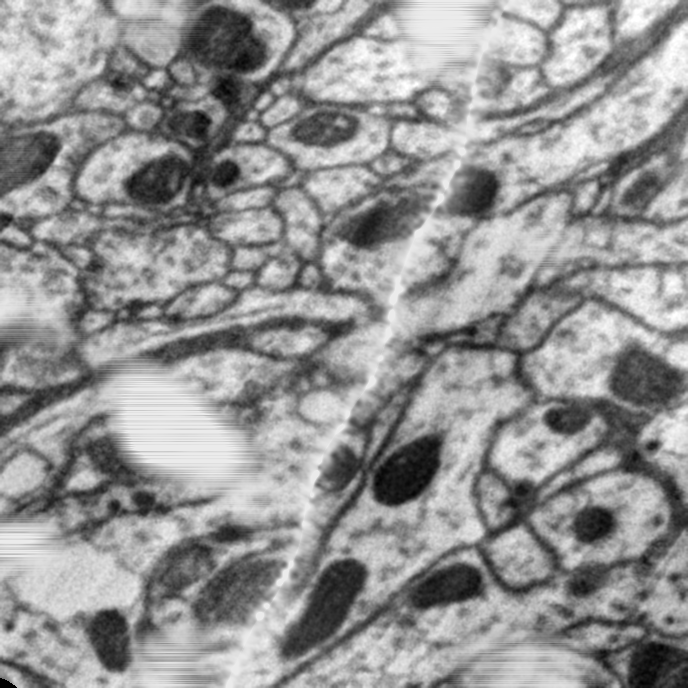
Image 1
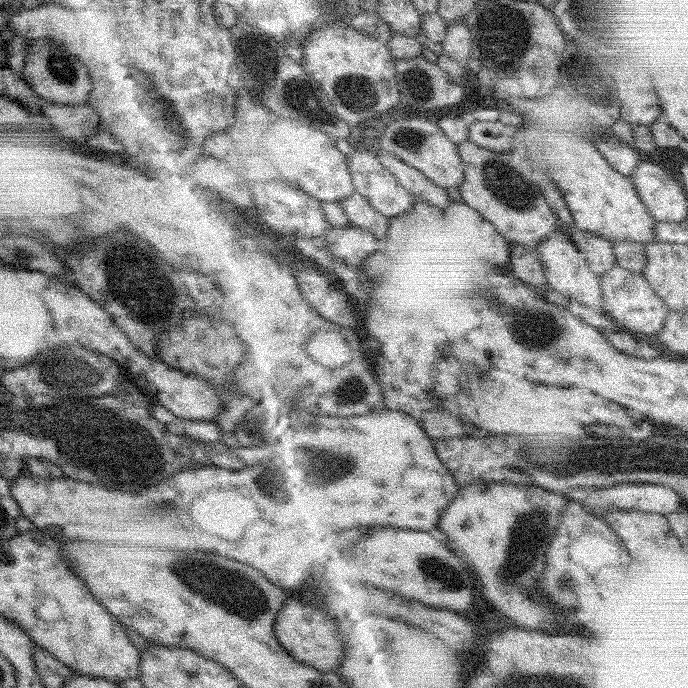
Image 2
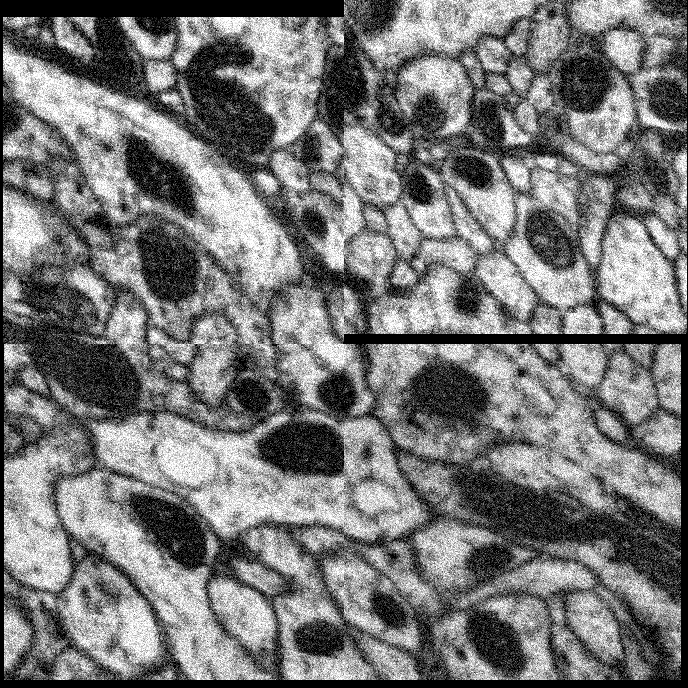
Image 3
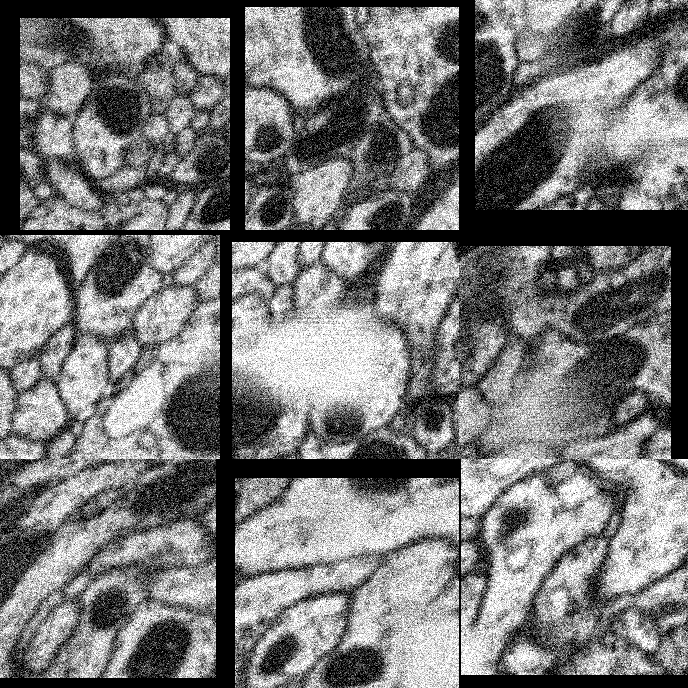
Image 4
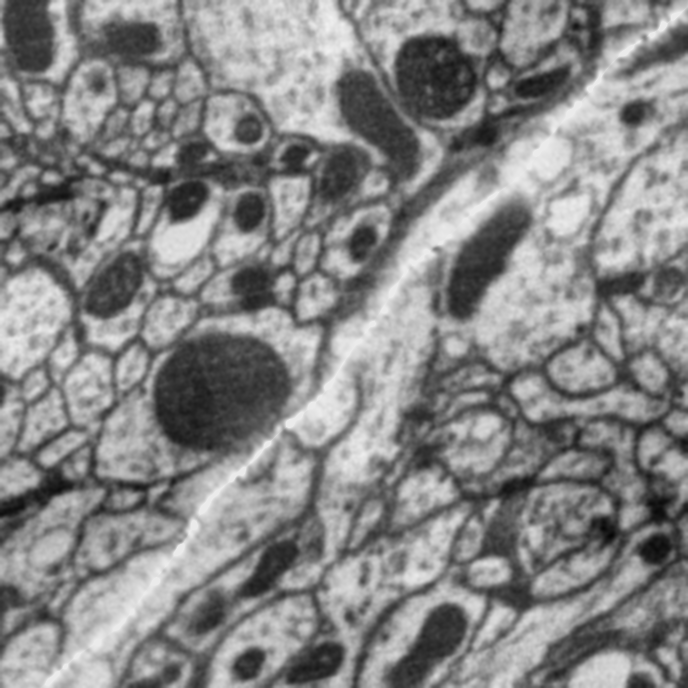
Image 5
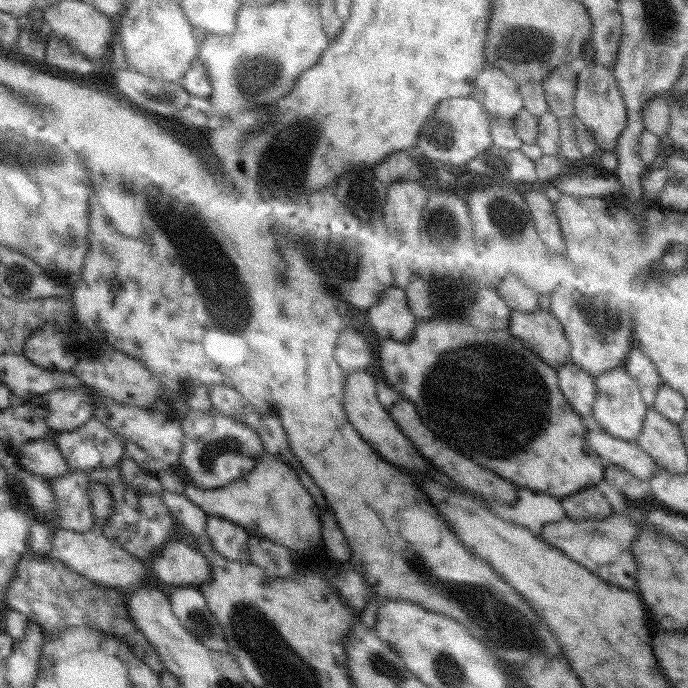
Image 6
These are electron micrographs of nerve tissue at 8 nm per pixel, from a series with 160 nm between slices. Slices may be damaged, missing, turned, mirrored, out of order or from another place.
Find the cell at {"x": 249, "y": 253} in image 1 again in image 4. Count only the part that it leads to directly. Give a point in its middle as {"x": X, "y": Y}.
{"x": 282, "y": 268}

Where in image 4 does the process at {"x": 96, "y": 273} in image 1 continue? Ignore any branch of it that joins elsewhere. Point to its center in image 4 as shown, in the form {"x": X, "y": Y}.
{"x": 317, "y": 194}

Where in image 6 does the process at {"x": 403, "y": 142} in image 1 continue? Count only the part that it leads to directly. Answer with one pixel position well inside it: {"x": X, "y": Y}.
{"x": 620, "y": 409}

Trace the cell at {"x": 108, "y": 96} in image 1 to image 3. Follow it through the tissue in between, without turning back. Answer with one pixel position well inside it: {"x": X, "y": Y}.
{"x": 492, "y": 52}

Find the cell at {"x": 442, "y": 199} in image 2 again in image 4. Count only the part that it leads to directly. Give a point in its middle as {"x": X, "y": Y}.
{"x": 196, "y": 265}

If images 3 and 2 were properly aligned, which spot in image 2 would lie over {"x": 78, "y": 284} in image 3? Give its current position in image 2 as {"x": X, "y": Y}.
{"x": 68, "y": 350}

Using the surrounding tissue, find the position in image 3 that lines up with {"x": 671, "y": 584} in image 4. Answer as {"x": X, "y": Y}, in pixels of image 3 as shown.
{"x": 21, "y": 590}

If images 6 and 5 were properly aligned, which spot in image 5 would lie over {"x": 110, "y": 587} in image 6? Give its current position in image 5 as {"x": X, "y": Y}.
{"x": 580, "y": 591}

